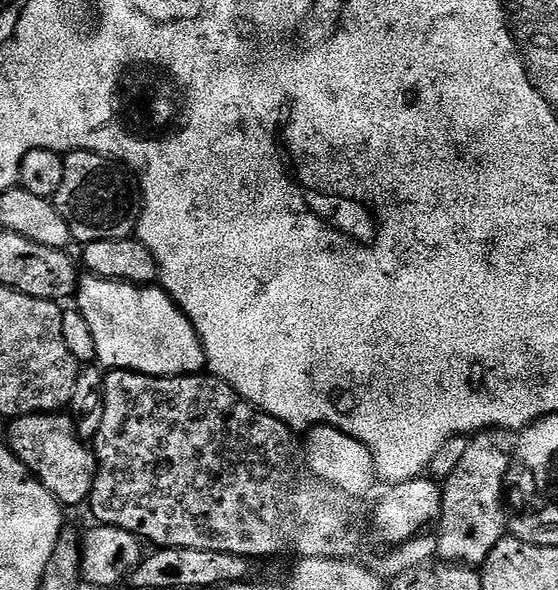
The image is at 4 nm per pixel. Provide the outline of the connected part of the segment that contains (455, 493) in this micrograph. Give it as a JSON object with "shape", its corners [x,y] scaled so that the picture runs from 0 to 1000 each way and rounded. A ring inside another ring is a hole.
{"shape":[[[869,729],[855,732],[844,741],[835,756],[835,769],[828,776],[828,783],[821,783],[821,792],[814,797],[814,803],[806,803],[803,814],[794,815],[792,839],[789,849],[792,851],[792,871],[789,873],[789,886],[785,890],[785,907],[781,910],[781,932],[790,951],[806,956],[835,956],[841,959],[866,958],[867,947],[878,939],[878,932],[885,932],[885,925],[892,925],[892,919],[903,914],[907,907],[907,866],[903,868],[903,814],[907,820],[907,808],[914,800],[914,768],[919,764],[921,753],[914,744],[910,747],[912,734],[903,729]]]}

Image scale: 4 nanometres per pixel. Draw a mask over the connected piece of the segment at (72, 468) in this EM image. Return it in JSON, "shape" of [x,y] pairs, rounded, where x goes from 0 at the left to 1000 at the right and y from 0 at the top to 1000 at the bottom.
{"shape":[[[70,698],[30,705],[14,725],[11,758],[48,790],[65,812],[97,837],[116,863],[149,856],[165,834],[172,808],[172,768],[136,732],[127,703],[106,698]]]}

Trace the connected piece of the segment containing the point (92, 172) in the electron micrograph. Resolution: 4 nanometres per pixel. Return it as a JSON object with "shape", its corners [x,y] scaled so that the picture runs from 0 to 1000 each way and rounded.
{"shape":[[[124,258],[115,264],[115,293],[97,344],[104,363],[118,369],[118,383],[125,383],[131,408],[145,407],[152,417],[185,407],[228,407],[238,398],[247,325],[228,297],[213,276],[174,258]]]}

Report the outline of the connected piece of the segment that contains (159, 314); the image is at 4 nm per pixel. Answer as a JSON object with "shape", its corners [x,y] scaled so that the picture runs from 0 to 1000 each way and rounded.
{"shape":[[[167,464],[152,469],[152,475],[149,469],[142,476],[133,514],[147,539],[154,539],[161,566],[168,566],[172,610],[181,625],[217,624],[228,631],[253,631],[263,637],[341,637],[367,629],[366,588],[348,553],[292,488],[194,475]]]}

